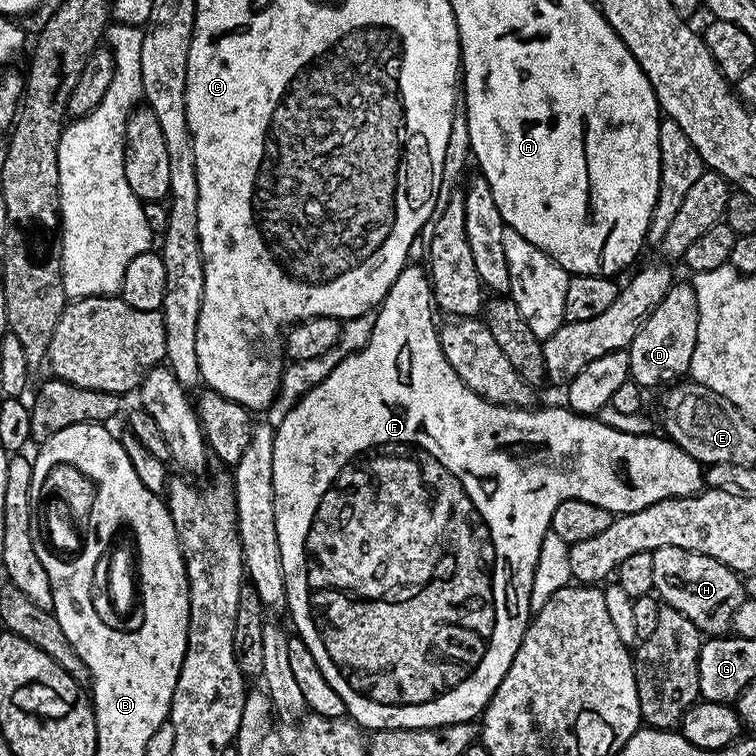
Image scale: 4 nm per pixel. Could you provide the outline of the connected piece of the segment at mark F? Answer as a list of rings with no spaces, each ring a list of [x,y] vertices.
[[[409,262],[409,263],[407,263],[407,264],[405,264],[405,265],[404,265],[404,268],[403,268],[403,270],[402,270],[402,271],[401,271],[401,272],[400,272],[400,273],[399,273],[399,274],[398,274],[398,278],[397,278],[397,279],[396,279],[396,280],[395,280],[395,281],[394,281],[394,283],[393,283],[393,284],[392,284],[392,288],[391,288],[391,290],[390,290],[390,291],[389,291],[389,292],[388,292],[388,293],[387,293],[387,294],[386,294],[386,298],[385,298],[385,299],[384,299],[384,302],[383,302],[383,304],[381,304],[381,305],[380,305],[380,307],[379,307],[379,309],[378,309],[378,311],[377,311],[377,312],[376,312],[376,321],[375,321],[375,322],[374,322],[374,334],[370,334],[370,342],[366,342],[366,346],[362,346],[362,350],[358,350],[358,351],[357,351],[357,352],[355,352],[355,353],[354,353],[354,354],[350,354],[350,355],[349,355],[349,356],[346,356],[346,357],[344,357],[344,359],[343,359],[343,360],[341,360],[341,361],[340,361],[340,363],[339,363],[339,364],[336,364],[336,365],[335,365],[335,366],[334,366],[334,370],[330,370],[330,374],[326,374],[326,378],[322,378],[322,382],[318,382],[318,386],[314,386],[314,387],[313,387],[313,388],[311,388],[311,390],[310,390],[310,391],[309,391],[309,392],[308,392],[308,393],[306,393],[306,394],[305,394],[305,395],[304,395],[304,397],[303,397],[303,398],[302,398],[302,399],[300,399],[300,400],[299,400],[299,401],[298,401],[298,402],[297,402],[297,403],[296,403],[296,405],[295,405],[295,406],[294,406],[294,410],[290,410],[290,414],[286,414],[286,418],[282,418],[282,426],[278,426],[278,427],[277,427],[277,428],[275,428],[275,429],[274,429],[274,431],[275,431],[275,433],[276,433],[276,437],[275,437],[275,438],[274,438],[274,446],[275,446],[275,447],[276,447],[276,481],[275,481],[275,482],[274,482],[274,506],[275,506],[275,507],[276,507],[276,521],[277,521],[277,522],[278,522],[278,546],[279,546],[279,547],[280,547],[280,549],[281,549],[281,550],[282,550],[282,570],[283,570],[283,571],[284,571],[284,577],[285,577],[285,578],[286,578],[286,594],[287,594],[287,595],[288,595],[288,606],[287,606],[287,611],[288,611],[288,612],[289,612],[289,613],[291,613],[291,612],[292,612],[292,620],[293,620],[293,622],[294,622],[294,623],[296,623],[296,628],[294,628],[294,632],[295,632],[295,635],[297,635],[297,636],[299,636],[299,638],[300,638],[300,640],[301,640],[301,641],[302,641],[302,642],[306,642],[306,646],[307,646],[307,647],[308,647],[308,649],[309,649],[309,650],[310,650],[310,654],[314,654],[314,662],[318,662],[318,667],[319,667],[319,668],[321,668],[321,669],[322,669],[322,674],[326,674],[326,682],[330,682],[330,686],[334,686],[334,690],[338,690],[338,698],[342,698],[342,702],[343,702],[343,703],[344,703],[344,711],[345,711],[345,713],[347,713],[347,715],[348,715],[348,716],[349,716],[349,717],[351,717],[351,719],[353,719],[353,720],[355,720],[355,721],[356,721],[356,723],[357,723],[357,724],[359,724],[359,725],[360,725],[360,727],[361,727],[361,728],[363,728],[363,729],[365,729],[365,730],[375,730],[375,729],[378,729],[378,728],[433,728],[433,727],[434,727],[434,726],[446,726],[446,725],[447,725],[447,724],[453,724],[453,723],[454,723],[454,722],[466,722],[466,721],[467,721],[467,720],[471,720],[471,721],[475,721],[475,720],[476,720],[476,719],[477,719],[477,717],[479,717],[479,716],[480,716],[480,715],[481,715],[481,713],[483,713],[483,711],[484,711],[484,707],[485,707],[485,706],[487,706],[487,705],[488,705],[488,703],[489,703],[489,702],[490,702],[490,698],[491,698],[491,697],[492,697],[492,695],[493,695],[493,694],[494,694],[494,690],[498,690],[498,686],[499,686],[499,685],[500,685],[500,683],[501,683],[501,682],[502,682],[502,678],[503,678],[503,677],[504,677],[504,675],[505,675],[505,674],[506,674],[506,670],[510,670],[510,662],[514,662],[514,654],[518,654],[518,646],[519,646],[519,645],[520,645],[520,643],[521,643],[521,642],[522,642],[522,638],[523,638],[523,637],[524,637],[524,631],[525,631],[525,630],[526,630],[526,629],[527,629],[527,628],[528,628],[528,621],[529,621],[529,619],[530,619],[530,590],[531,590],[531,589],[532,589],[532,583],[533,583],[533,582],[534,582],[534,570],[535,570],[535,569],[536,569],[536,567],[537,567],[537,566],[538,566],[538,550],[542,550],[542,538],[543,538],[543,537],[544,537],[544,536],[545,536],[545,534],[546,534],[546,533],[548,533],[548,532],[549,532],[549,531],[550,531],[550,529],[551,529],[551,527],[552,527],[552,515],[553,515],[553,514],[554,514],[554,510],[558,510],[558,506],[559,506],[559,505],[560,505],[560,504],[561,504],[561,503],[562,503],[562,502],[566,502],[566,501],[567,501],[567,500],[581,500],[581,501],[582,501],[582,502],[594,502],[594,506],[602,506],[602,507],[603,507],[603,508],[605,508],[605,510],[607,510],[607,512],[610,512],[610,513],[613,513],[613,514],[621,514],[621,513],[626,513],[626,512],[632,512],[632,511],[640,511],[640,510],[642,510],[642,509],[643,509],[643,508],[646,508],[646,507],[648,507],[648,506],[652,506],[652,505],[654,505],[654,504],[655,504],[655,503],[658,503],[658,502],[662,502],[662,501],[663,501],[663,500],[664,500],[664,499],[674,499],[674,498],[682,498],[682,497],[683,497],[683,496],[692,496],[692,495],[694,495],[694,494],[696,494],[696,493],[697,493],[697,492],[699,492],[699,491],[701,491],[701,489],[703,489],[703,488],[704,488],[704,487],[705,487],[705,473],[704,473],[704,472],[703,472],[703,471],[702,471],[702,465],[701,465],[701,463],[700,463],[700,461],[698,461],[698,460],[696,460],[696,459],[694,459],[694,457],[693,457],[693,456],[691,456],[691,455],[690,455],[690,454],[686,454],[686,450],[682,450],[682,449],[681,449],[681,448],[680,448],[680,447],[678,447],[678,446],[677,446],[677,445],[676,445],[676,444],[674,444],[674,443],[672,443],[672,441],[671,441],[671,440],[669,440],[669,439],[667,439],[667,438],[665,438],[665,437],[664,437],[664,436],[663,436],[663,435],[660,435],[660,436],[661,436],[661,437],[660,437],[660,436],[658,436],[658,434],[651,434],[651,435],[646,435],[646,436],[635,436],[635,435],[634,435],[634,434],[632,434],[632,433],[622,433],[622,432],[619,432],[619,431],[618,431],[618,430],[616,430],[616,429],[612,429],[612,428],[611,428],[611,427],[610,427],[610,426],[608,426],[608,425],[604,425],[604,424],[603,424],[603,423],[602,423],[602,422],[600,422],[600,421],[599,421],[599,420],[597,420],[597,419],[596,419],[596,418],[593,418],[593,417],[592,417],[592,416],[591,416],[591,415],[588,415],[588,414],[581,414],[581,413],[578,413],[578,412],[574,412],[574,411],[572,411],[572,409],[571,409],[571,408],[569,408],[569,407],[567,407],[567,406],[561,406],[561,408],[540,408],[540,409],[538,409],[538,408],[539,408],[539,407],[537,407],[537,408],[536,408],[536,409],[535,409],[535,410],[533,410],[533,409],[532,409],[532,408],[514,408],[514,407],[511,407],[511,406],[509,406],[509,405],[506,405],[506,404],[491,404],[491,402],[489,402],[489,400],[487,400],[487,399],[486,399],[486,398],[482,398],[482,397],[481,397],[481,396],[479,396],[479,395],[478,395],[478,394],[474,394],[474,390],[470,390],[470,386],[466,386],[466,385],[465,385],[465,384],[464,384],[464,383],[463,383],[463,382],[462,382],[462,378],[458,378],[458,374],[454,374],[454,366],[450,366],[450,362],[446,362],[446,354],[442,354],[442,346],[441,346],[441,345],[440,345],[440,334],[439,334],[439,331],[438,331],[438,324],[435,324],[435,322],[434,322],[434,321],[432,321],[432,312],[433,312],[433,313],[434,313],[434,301],[433,301],[433,298],[432,298],[432,285],[431,285],[431,283],[430,283],[430,280],[429,280],[429,277],[428,277],[428,276],[427,276],[427,275],[426,275],[426,272],[425,272],[425,269],[424,269],[424,268],[423,268],[423,267],[421,267],[421,265],[420,265],[420,264],[419,264],[419,263],[416,263],[416,262]]]

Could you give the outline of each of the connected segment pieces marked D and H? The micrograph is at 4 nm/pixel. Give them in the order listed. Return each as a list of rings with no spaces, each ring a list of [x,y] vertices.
[[[673,283],[662,302],[648,315],[648,320],[632,339],[628,354],[628,375],[641,388],[651,390],[659,384],[671,385],[689,371],[694,358],[694,346],[698,342],[698,298],[691,283]]]
[[[666,546],[652,553],[654,562],[654,592],[667,607],[686,614],[705,637],[725,635],[732,627],[732,619],[746,599],[744,580],[734,569],[694,550]]]

